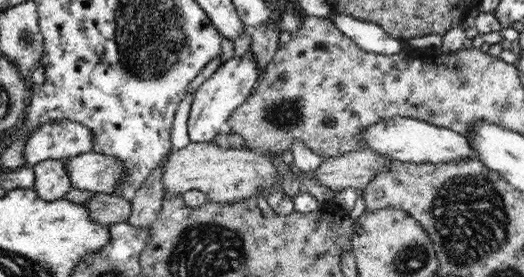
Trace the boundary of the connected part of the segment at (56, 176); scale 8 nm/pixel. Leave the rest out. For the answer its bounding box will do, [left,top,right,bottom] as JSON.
[32,159,71,202]

